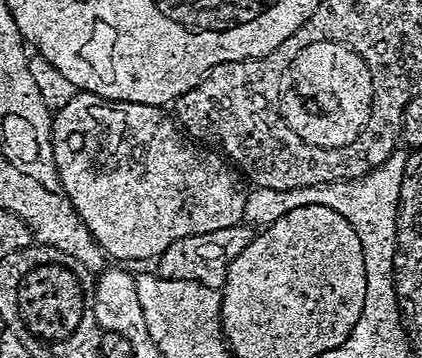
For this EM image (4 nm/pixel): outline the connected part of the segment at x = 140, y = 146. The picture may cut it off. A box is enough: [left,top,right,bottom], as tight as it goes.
[49,92,246,261]

